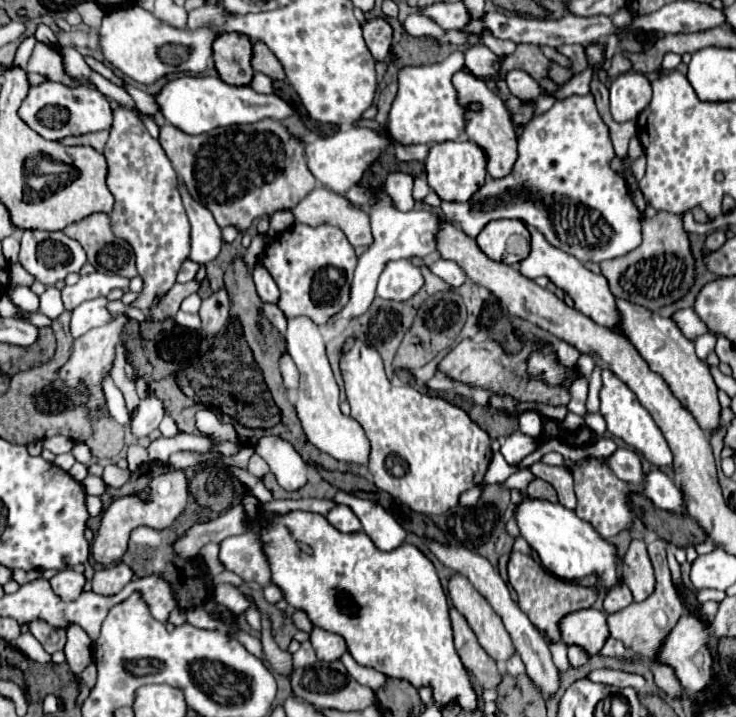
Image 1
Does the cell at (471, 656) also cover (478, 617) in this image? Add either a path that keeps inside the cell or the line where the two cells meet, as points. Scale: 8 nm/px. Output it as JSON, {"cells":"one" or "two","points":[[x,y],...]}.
{"cells":"two","points":[[453,606],[467,619],[481,647],[497,661],[498,666],[503,667]]}

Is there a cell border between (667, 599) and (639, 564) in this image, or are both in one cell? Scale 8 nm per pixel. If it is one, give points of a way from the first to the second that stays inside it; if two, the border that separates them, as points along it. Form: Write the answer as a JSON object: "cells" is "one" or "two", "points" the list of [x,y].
{"cells":"two","points":[[634,602],[640,603],[646,601],[646,598],[648,596],[651,596],[655,592],[656,577],[646,548],[647,541]]}

